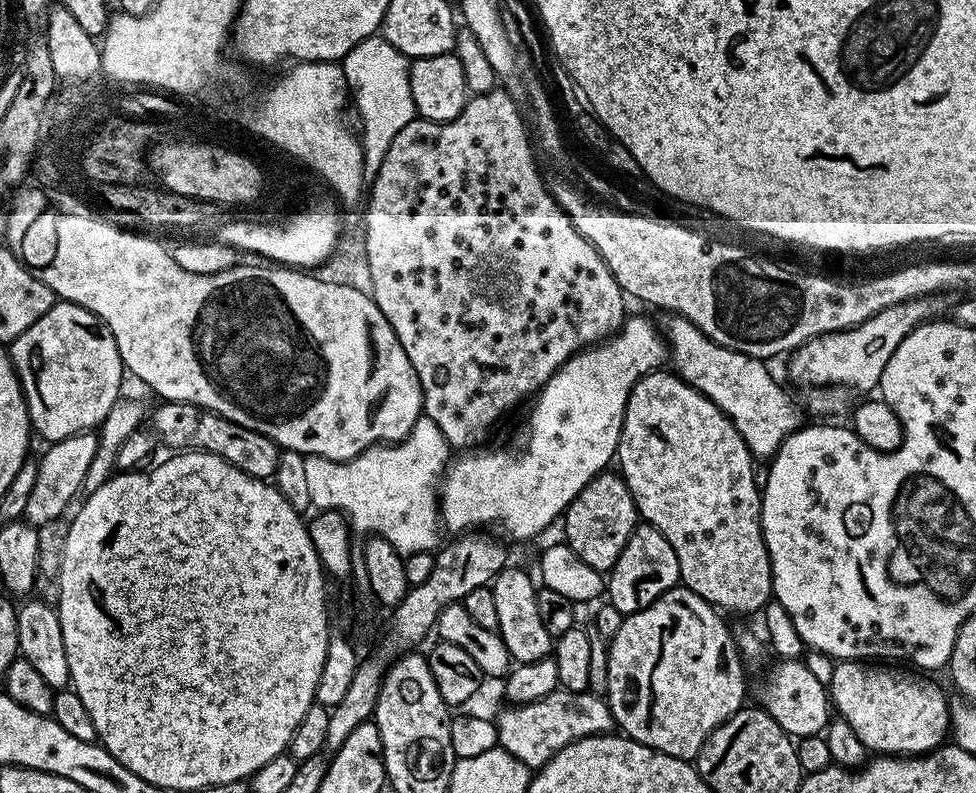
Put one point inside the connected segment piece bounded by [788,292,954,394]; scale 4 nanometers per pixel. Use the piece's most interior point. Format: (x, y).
(856, 357)

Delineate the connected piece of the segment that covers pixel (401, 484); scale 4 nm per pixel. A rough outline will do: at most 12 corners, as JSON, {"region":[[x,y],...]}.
{"region":[[422,414],[353,460],[305,456],[312,508],[405,558],[441,543],[450,463]]}

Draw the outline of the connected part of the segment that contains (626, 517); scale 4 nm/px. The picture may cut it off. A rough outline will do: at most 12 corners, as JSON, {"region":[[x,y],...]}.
{"region":[[605,470],[568,505],[563,539],[604,574],[637,523],[624,477]]}

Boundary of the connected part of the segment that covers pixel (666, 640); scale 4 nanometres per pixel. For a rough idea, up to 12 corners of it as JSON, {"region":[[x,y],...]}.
{"region":[[677,586],[625,615],[606,699],[695,761],[745,703],[725,617]]}

